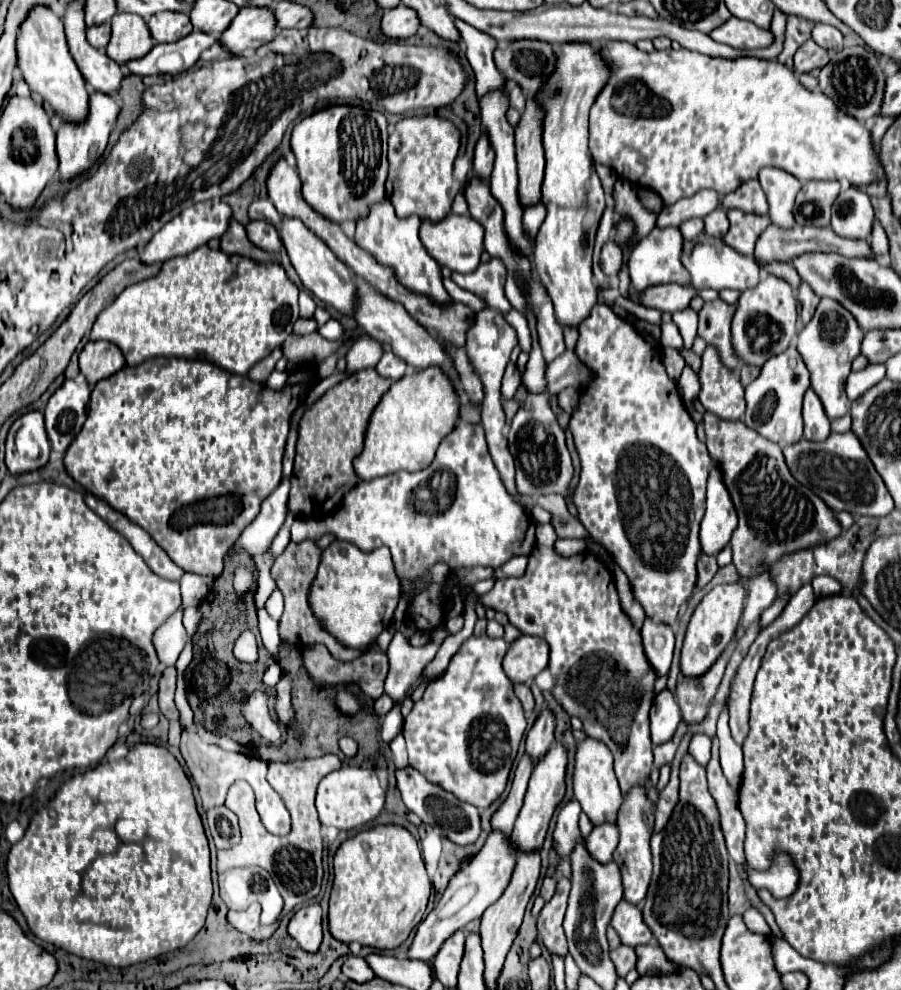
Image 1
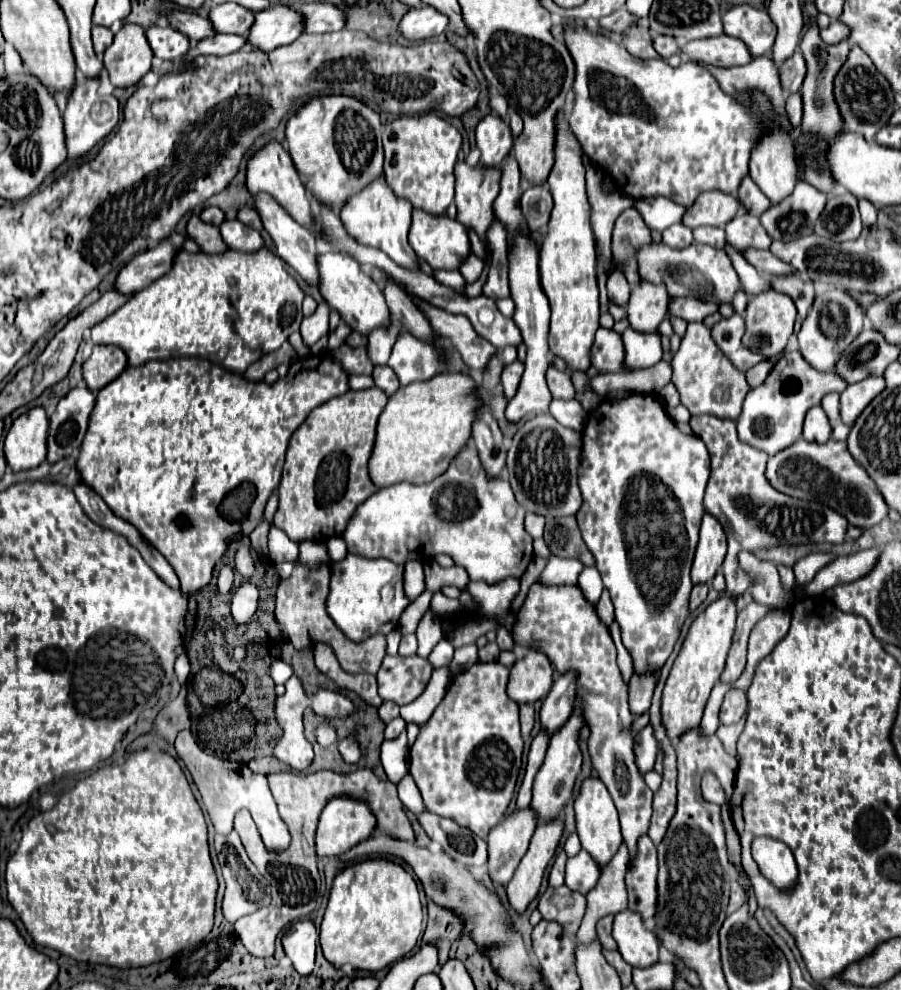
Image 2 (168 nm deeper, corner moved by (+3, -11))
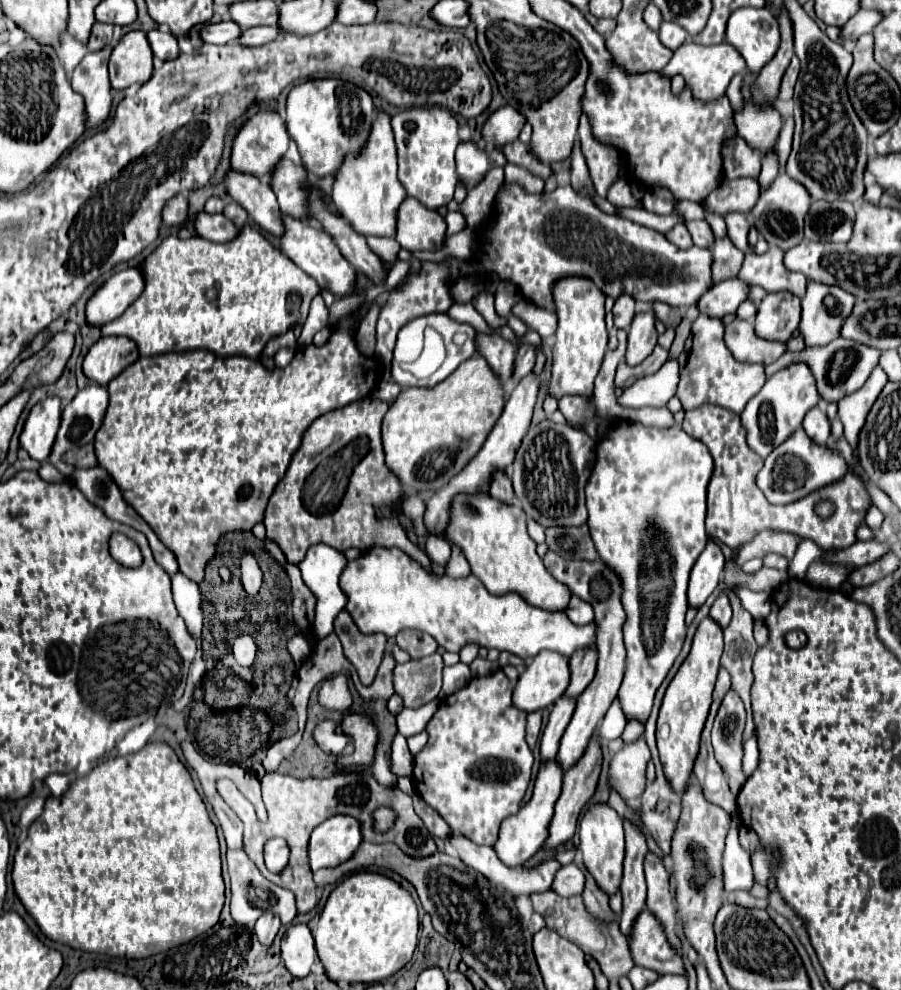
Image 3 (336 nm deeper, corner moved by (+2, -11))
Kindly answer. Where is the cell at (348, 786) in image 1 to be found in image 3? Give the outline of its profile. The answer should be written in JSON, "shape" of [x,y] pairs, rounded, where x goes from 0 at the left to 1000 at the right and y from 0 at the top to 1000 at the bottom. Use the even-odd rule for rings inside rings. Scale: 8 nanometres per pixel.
{"shape":[[[371,823],[355,831],[344,847],[344,876],[373,876],[391,866],[402,852],[400,831],[388,823]]]}

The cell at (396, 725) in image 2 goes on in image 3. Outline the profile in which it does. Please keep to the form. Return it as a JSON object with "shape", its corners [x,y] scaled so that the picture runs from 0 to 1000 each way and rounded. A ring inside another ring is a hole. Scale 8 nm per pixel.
{"shape":[[[440,740],[435,748],[435,779],[440,783],[457,783],[457,771],[459,771],[459,765],[453,759],[451,744]]]}

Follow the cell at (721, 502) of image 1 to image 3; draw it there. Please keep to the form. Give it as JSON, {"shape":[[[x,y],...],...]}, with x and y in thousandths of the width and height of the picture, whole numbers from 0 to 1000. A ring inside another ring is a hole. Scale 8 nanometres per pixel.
{"shape":[[[786,544],[784,555],[777,559],[777,563],[766,579],[764,609],[768,613],[777,613],[786,605],[786,601],[797,593],[801,573],[804,573],[801,555],[797,553],[797,548]]]}

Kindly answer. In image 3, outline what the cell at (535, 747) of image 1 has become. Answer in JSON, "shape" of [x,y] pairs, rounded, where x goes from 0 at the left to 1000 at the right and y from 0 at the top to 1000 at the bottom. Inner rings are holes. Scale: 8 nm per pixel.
{"shape":[[[659,656],[639,658],[633,664],[633,694],[628,696],[626,704],[642,704],[659,686],[659,680],[661,680],[661,658]]]}

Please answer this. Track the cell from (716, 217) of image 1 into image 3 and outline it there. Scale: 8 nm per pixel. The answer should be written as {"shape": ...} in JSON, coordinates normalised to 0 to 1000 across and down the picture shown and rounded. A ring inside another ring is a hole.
{"shape":[[[779,221],[779,223],[766,223],[766,225],[761,225],[761,229],[764,229],[766,237],[768,237],[770,247],[775,247],[775,249],[786,249],[786,252],[792,249],[795,239],[792,239],[790,229],[786,227],[784,221]]]}

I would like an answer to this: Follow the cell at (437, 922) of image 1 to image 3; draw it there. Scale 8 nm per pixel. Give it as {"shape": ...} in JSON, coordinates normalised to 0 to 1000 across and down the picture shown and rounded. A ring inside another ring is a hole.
{"shape":[[[610,769],[606,771],[604,775],[599,775],[599,781],[595,785],[595,791],[593,791],[593,801],[588,805],[588,809],[573,821],[573,823],[566,823],[557,829],[555,833],[555,845],[548,854],[550,862],[553,862],[553,868],[562,874],[562,876],[575,876],[575,874],[582,874],[604,852],[606,847],[606,839],[608,839],[608,831],[613,827],[613,821],[615,821],[615,811],[622,803],[622,797],[624,797],[624,777],[617,769]]]}

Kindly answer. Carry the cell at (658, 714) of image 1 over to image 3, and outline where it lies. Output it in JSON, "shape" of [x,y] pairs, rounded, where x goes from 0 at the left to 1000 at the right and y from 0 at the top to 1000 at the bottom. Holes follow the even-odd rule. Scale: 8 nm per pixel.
{"shape":[[[715,744],[699,753],[693,753],[677,771],[679,795],[690,807],[708,807],[717,791],[717,773],[721,769],[721,757]]]}

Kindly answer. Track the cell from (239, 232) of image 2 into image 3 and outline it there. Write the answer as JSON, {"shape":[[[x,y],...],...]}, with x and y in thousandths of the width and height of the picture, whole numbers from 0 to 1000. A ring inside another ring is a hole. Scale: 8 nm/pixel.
{"shape":[[[226,213],[218,219],[215,233],[224,241],[231,241],[238,245],[253,245],[253,243],[262,241],[266,235],[266,231],[260,225],[255,225],[255,221],[251,221],[251,217],[246,217],[246,215],[231,217]]]}

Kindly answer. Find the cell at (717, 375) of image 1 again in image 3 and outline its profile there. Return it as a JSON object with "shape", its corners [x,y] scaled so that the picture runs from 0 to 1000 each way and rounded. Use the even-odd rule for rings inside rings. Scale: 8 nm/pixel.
{"shape":[[[775,318],[775,322],[770,324],[766,340],[761,342],[759,353],[752,361],[752,367],[755,367],[755,387],[752,387],[750,399],[757,405],[759,415],[790,407],[790,409],[804,411],[808,415],[824,417],[826,409],[850,387],[846,369],[821,367],[812,361],[812,357],[804,348],[801,324],[786,320],[786,318]]]}

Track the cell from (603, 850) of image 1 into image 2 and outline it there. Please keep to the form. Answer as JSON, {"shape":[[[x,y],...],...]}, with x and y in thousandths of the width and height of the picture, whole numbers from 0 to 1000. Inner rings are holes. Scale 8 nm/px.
{"shape":[[[643,860],[638,866],[629,868],[629,878],[627,878],[627,894],[645,904],[651,904],[658,894],[663,892],[667,884],[667,878],[663,872],[658,872],[656,864],[651,860]]]}

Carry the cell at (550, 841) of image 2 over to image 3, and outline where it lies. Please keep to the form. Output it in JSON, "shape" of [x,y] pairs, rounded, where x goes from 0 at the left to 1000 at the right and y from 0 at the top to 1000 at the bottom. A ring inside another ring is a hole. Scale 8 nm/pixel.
{"shape":[[[657,748],[650,757],[650,761],[646,763],[646,767],[633,777],[628,779],[626,783],[626,789],[624,789],[624,801],[617,809],[617,815],[615,815],[615,825],[608,833],[608,847],[606,852],[602,854],[604,858],[617,858],[622,854],[626,854],[639,839],[639,829],[642,829],[642,821],[644,817],[653,811],[653,807],[659,803],[659,797],[661,797],[661,791],[664,791],[664,783],[666,783],[666,773],[668,773],[668,759],[666,759],[666,751],[664,748]]]}

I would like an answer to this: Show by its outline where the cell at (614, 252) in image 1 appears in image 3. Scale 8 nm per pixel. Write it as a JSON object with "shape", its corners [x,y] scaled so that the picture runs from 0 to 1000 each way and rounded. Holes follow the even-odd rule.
{"shape":[[[690,296],[690,298],[684,302],[679,316],[681,316],[681,328],[684,328],[684,330],[690,330],[690,332],[697,332],[699,326],[701,326],[701,320],[704,320],[704,316],[706,316],[706,314],[704,314],[704,302],[701,302],[701,298]]]}

